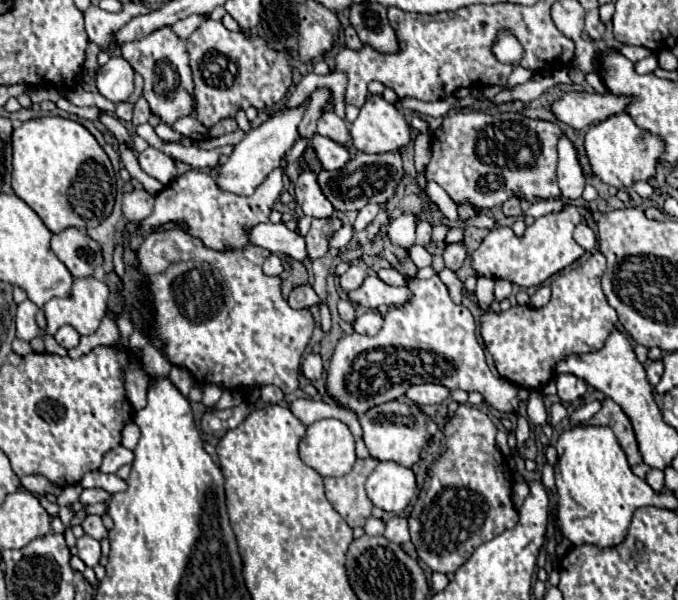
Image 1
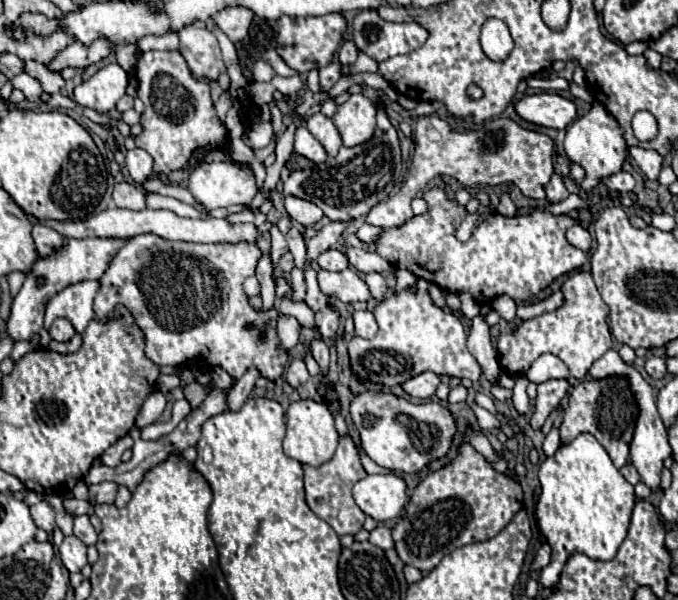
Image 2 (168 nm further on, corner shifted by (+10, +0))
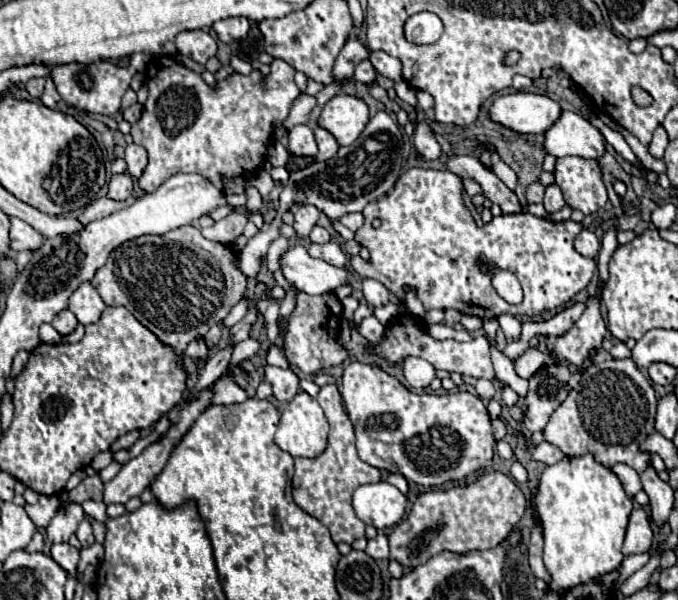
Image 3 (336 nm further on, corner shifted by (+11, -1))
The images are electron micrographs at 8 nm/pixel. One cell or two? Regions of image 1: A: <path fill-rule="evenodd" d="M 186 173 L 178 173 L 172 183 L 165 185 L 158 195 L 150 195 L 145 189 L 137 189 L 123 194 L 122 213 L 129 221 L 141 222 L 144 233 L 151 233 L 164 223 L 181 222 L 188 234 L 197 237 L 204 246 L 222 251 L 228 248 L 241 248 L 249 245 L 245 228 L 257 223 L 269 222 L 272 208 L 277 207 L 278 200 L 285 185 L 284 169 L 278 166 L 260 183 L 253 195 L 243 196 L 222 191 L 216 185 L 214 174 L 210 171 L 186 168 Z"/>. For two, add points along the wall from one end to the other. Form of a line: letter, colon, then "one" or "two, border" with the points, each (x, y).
A: two, border (155, 196), (151, 212), (140, 221)

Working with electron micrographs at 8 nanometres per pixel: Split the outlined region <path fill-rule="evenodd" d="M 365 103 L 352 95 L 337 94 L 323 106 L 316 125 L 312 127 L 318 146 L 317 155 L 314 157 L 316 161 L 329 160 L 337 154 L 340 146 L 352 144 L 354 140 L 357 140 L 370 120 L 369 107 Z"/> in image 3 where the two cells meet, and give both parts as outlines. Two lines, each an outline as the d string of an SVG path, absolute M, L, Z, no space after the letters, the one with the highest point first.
M337 94L323 106L316 125L331 133L340 146L352 144L370 120L365 103L352 95Z
M319 125L313 126L312 129L318 146L318 152L314 159L321 162L335 156L340 148L340 144L335 140L334 136Z

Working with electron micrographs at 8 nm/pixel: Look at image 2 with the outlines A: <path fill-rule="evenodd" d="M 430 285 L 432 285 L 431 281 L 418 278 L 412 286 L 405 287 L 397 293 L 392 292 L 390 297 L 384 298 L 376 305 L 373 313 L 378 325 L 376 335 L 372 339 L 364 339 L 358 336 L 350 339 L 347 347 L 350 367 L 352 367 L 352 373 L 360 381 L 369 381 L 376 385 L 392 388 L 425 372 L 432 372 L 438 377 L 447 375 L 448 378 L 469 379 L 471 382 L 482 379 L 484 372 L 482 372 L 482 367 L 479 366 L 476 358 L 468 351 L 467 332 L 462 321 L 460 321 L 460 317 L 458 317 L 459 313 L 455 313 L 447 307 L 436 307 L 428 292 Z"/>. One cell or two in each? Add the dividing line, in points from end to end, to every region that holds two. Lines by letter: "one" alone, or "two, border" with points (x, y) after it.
A: one

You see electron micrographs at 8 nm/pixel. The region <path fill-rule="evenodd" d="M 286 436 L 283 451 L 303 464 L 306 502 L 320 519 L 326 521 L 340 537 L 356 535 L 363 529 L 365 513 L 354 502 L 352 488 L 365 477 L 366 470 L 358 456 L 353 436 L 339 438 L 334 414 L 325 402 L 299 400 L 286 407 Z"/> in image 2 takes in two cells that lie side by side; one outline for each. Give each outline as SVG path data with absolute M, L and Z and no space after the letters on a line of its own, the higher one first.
M310 399L299 400L286 407L286 436L283 441L283 451L303 465L321 467L334 458L339 444L338 432L334 426L334 414L325 402Z
M353 436L339 438L334 458L330 459L329 463L324 463L321 467L303 465L303 472L306 502L315 515L326 521L340 537L346 534L356 535L363 529L365 513L354 502L352 488L367 473L358 456Z

